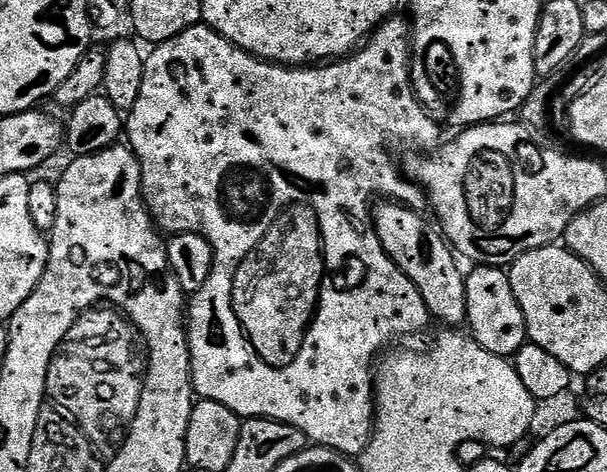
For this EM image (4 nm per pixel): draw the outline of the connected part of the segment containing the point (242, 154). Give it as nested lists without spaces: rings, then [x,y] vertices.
[[[401,16],[386,18],[382,26],[372,31],[371,37],[360,48],[353,51],[352,54],[340,59],[330,61],[328,64],[310,64],[308,66],[298,66],[290,68],[280,64],[274,64],[256,58],[253,54],[248,54],[246,50],[241,50],[233,42],[229,42],[219,32],[212,30],[210,26],[198,24],[179,32],[171,40],[154,45],[153,51],[148,51],[145,60],[145,71],[143,72],[143,88],[139,88],[139,100],[135,100],[133,107],[127,112],[127,121],[124,123],[123,130],[129,139],[127,145],[133,154],[139,160],[141,169],[141,197],[145,200],[145,206],[149,214],[153,217],[154,223],[162,231],[169,230],[170,235],[175,234],[198,234],[203,236],[211,244],[213,249],[213,267],[211,276],[207,276],[207,284],[199,288],[199,292],[192,295],[187,310],[187,333],[189,335],[189,355],[191,356],[191,376],[193,377],[193,393],[201,400],[215,400],[215,404],[223,404],[223,408],[229,408],[231,412],[238,415],[242,420],[246,418],[270,418],[283,424],[291,424],[303,432],[310,443],[326,446],[328,450],[336,450],[337,453],[346,456],[359,456],[367,448],[369,437],[373,434],[373,424],[375,421],[375,363],[378,361],[377,353],[384,348],[388,342],[393,342],[396,338],[405,338],[408,334],[421,334],[431,323],[431,315],[426,308],[423,296],[419,288],[415,286],[392,261],[384,251],[380,238],[376,234],[376,228],[373,227],[371,217],[371,203],[374,200],[392,200],[401,203],[402,206],[408,206],[416,211],[424,211],[427,206],[425,191],[417,185],[416,182],[403,176],[402,171],[393,163],[391,155],[385,151],[385,142],[406,142],[409,148],[421,148],[417,146],[432,147],[438,141],[437,126],[429,119],[430,111],[422,106],[421,101],[417,99],[417,94],[413,90],[413,76],[411,73],[411,26],[408,21],[405,22]]]

